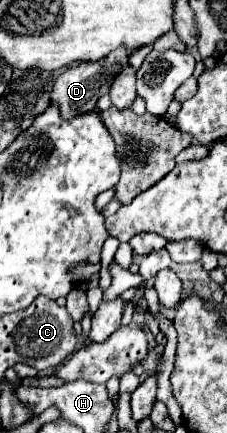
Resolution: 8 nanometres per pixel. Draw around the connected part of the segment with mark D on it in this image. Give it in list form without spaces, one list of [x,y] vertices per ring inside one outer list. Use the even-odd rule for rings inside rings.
[[[119,47],[119,49],[111,51],[111,55],[107,55],[105,59],[99,59],[97,63],[79,63],[75,67],[69,67],[65,73],[61,73],[51,91],[51,103],[57,103],[61,107],[61,117],[71,119],[73,115],[95,109],[97,99],[101,95],[109,93],[115,75],[121,73],[121,69],[125,69],[129,65],[129,55],[131,53],[125,51],[125,47]]]

